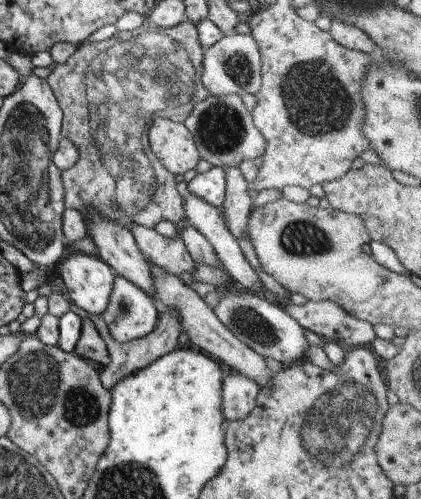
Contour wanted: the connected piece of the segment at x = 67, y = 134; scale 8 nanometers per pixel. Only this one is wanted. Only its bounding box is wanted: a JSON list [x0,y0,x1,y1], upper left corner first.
[46,20,209,230]

